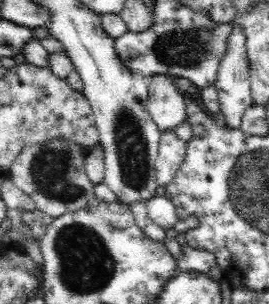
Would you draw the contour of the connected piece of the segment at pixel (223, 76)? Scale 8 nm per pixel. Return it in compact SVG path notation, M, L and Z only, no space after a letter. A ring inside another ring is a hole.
M236 18L232 21L234 32L229 37L229 50L221 60L215 88L220 100L220 111L225 125L231 130L241 126L241 118L253 103L250 89L250 72L245 52L245 35L239 29Z

